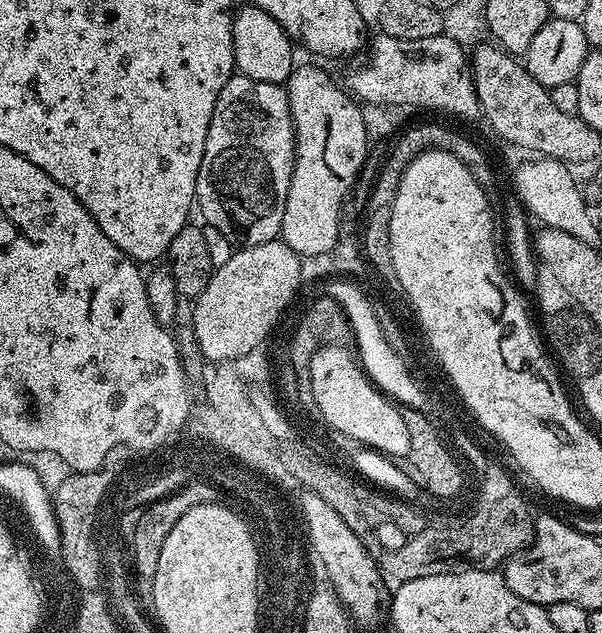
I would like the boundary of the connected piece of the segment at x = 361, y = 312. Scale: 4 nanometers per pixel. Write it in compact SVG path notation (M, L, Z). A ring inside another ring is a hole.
M344 277L336 278L331 278L323 284L325 287L322 289L322 293L323 296L336 300L342 306L352 327L355 346L358 345L356 351L359 362L367 376L378 389L381 389L385 395L397 404L412 407L412 409L422 407L424 399L418 393L418 389L412 387L406 371L402 371L404 363L396 359L396 355L388 349L388 345L385 343L381 318L377 310L374 311L371 303L367 300L367 295L356 284L348 281L350 279Z

